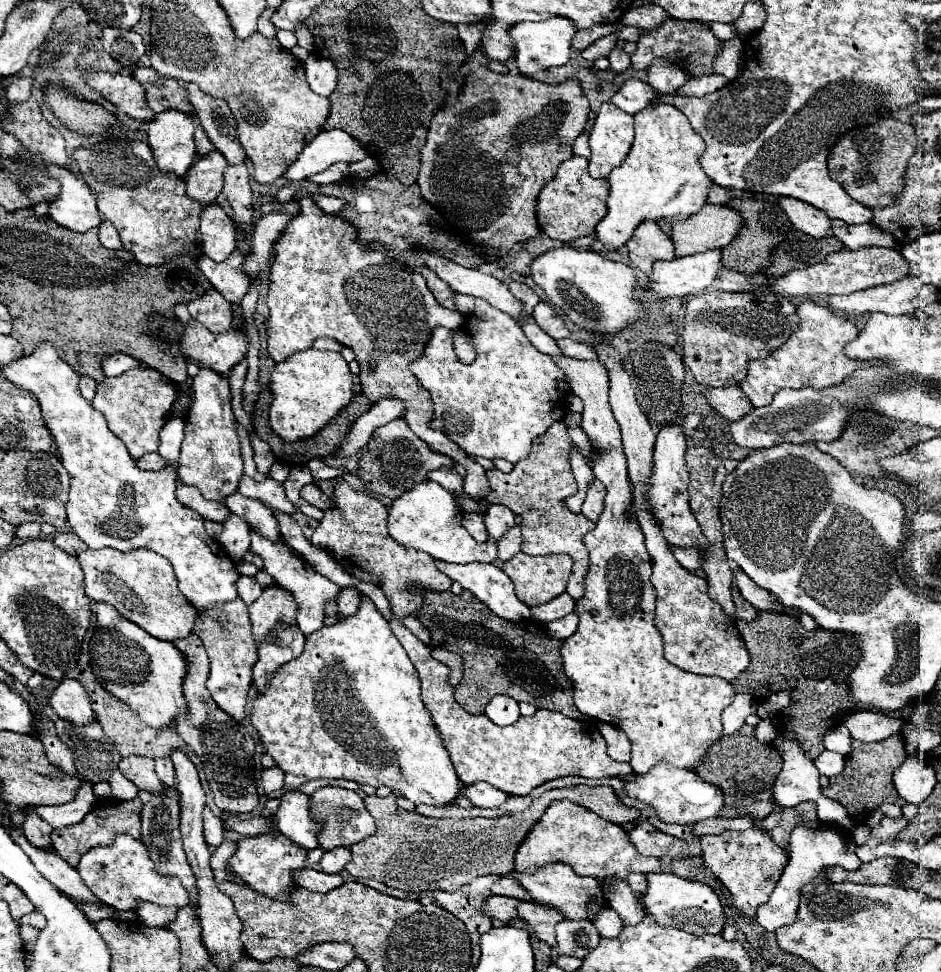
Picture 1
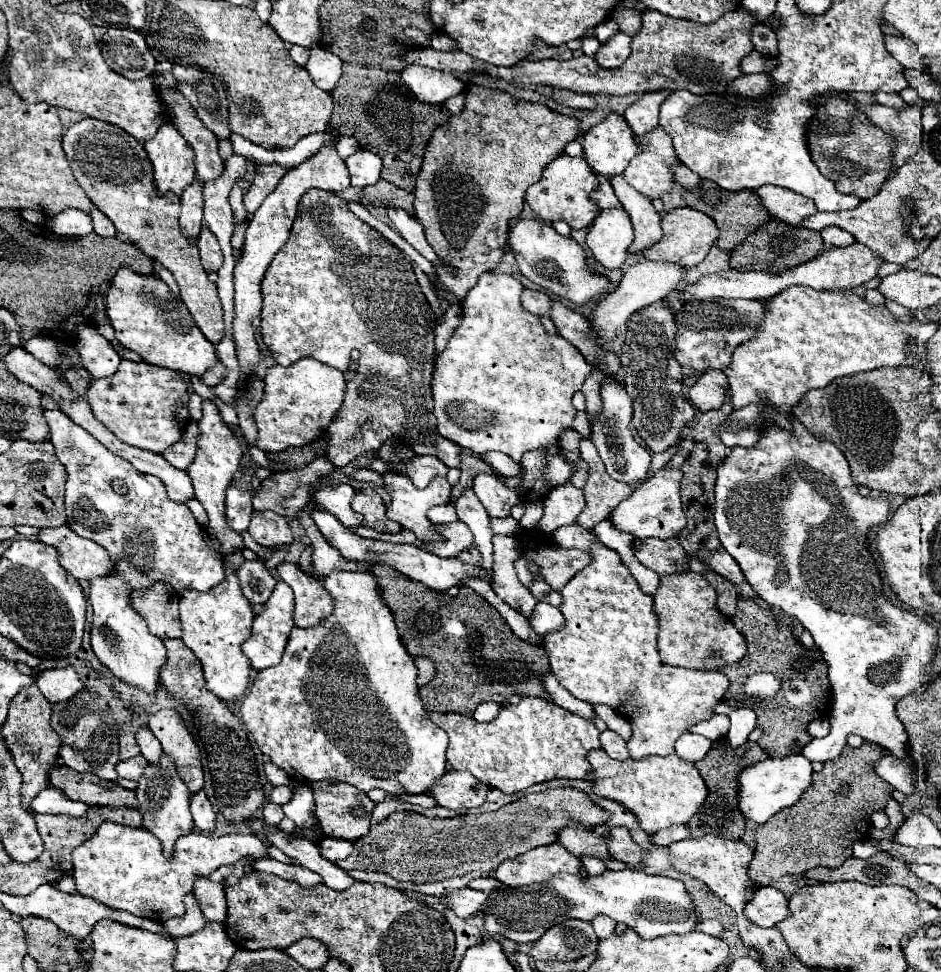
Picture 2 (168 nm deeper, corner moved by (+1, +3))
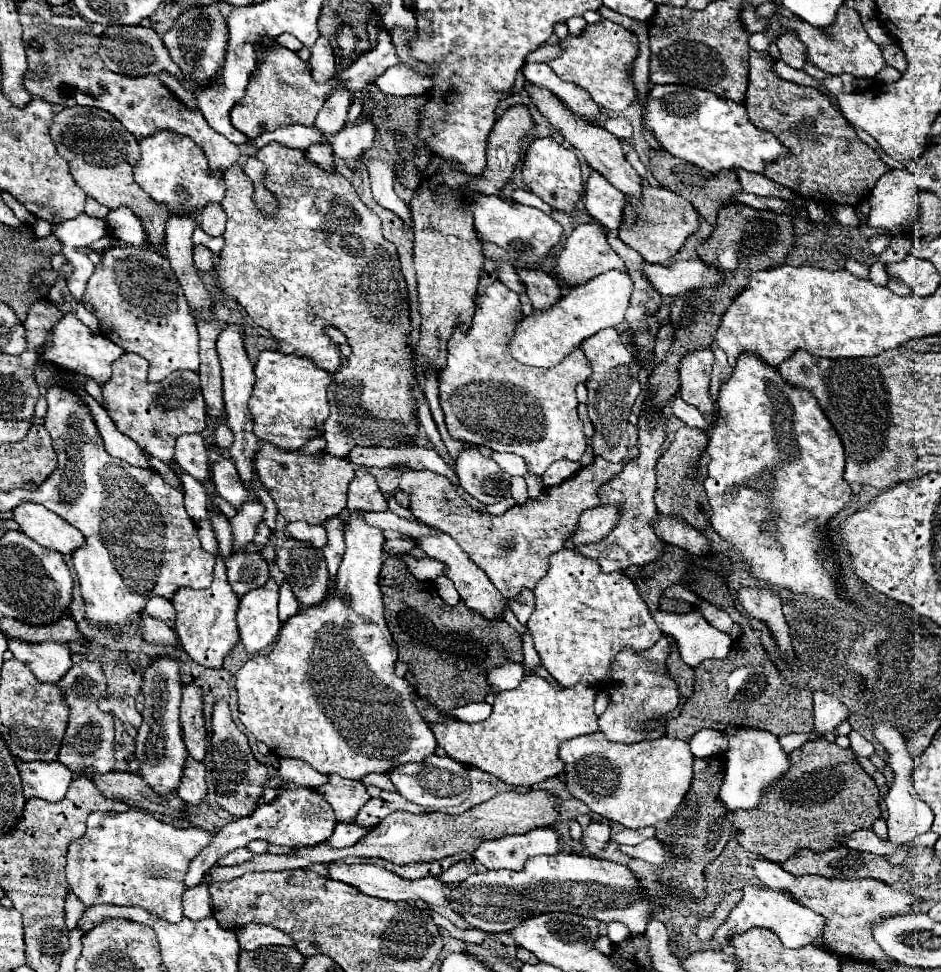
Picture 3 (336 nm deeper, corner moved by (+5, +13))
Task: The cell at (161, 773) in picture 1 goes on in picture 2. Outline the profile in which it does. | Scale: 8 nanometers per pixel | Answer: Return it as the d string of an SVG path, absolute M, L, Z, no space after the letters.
M142 728L138 732L138 744L140 744L140 750L142 750L142 756L148 760L148 762L158 762L158 756L162 756L162 746L158 744L158 738L146 728Z

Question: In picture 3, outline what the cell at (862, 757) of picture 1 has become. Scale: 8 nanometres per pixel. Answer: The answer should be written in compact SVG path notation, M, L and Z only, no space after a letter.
M824 738L810 740L790 752L790 770L762 794L762 802L754 810L734 812L732 828L736 842L748 852L782 864L800 848L826 852L838 848L834 844L836 836L872 828L880 818L878 788L854 758L850 748L844 750Z

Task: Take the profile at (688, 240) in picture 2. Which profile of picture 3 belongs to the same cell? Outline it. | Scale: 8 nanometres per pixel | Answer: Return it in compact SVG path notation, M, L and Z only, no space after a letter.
M642 182L642 196L624 196L626 206L622 212L622 222L618 226L618 238L634 248L646 262L652 264L664 264L670 256L674 256L684 240L698 230L698 212L690 202L686 202L682 196L662 188L662 186L650 186Z

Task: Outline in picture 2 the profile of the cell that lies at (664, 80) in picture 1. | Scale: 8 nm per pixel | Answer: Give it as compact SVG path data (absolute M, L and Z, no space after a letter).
M644 92L640 100L630 104L624 112L626 122L630 124L634 138L658 126L658 110L670 92Z

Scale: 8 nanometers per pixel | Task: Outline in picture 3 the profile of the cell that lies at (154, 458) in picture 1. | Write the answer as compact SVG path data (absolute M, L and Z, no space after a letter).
M186 434L180 436L176 440L176 454L174 460L180 464L180 468L184 472L188 472L190 476L194 476L210 496L214 496L216 506L228 516L234 518L236 510L232 506L226 504L226 500L222 500L222 496L218 494L218 490L214 490L214 484L210 484L210 474L208 474L208 450L204 444L204 438L200 434Z

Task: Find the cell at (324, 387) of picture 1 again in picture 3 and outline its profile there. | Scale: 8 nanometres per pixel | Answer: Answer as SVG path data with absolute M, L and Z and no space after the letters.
M264 350L254 366L256 384L248 402L254 434L260 440L272 442L282 450L298 450L310 438L322 434L324 420L328 418L326 388L332 382L332 374L314 366L312 360L300 356L286 356L274 350Z

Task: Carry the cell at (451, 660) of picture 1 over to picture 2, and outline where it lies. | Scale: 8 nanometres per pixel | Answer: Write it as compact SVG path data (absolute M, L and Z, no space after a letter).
M424 656L424 658L414 658L414 664L418 666L418 680L416 680L416 684L418 686L426 686L434 678L434 662L426 660L426 656Z

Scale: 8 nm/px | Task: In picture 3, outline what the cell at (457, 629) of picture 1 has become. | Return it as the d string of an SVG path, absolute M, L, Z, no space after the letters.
M388 556L380 570L380 590L382 590L382 602L384 602L384 618L388 622L390 634L398 646L398 662L408 664L406 680L412 682L412 688L416 694L426 696L430 704L434 704L440 710L452 710L470 702L484 702L488 694L486 684L486 670L492 666L500 666L506 660L522 662L522 642L516 634L516 630L504 622L490 622L482 618L480 614L474 614L472 610L466 610L466 604L460 602L456 606L446 604L438 592L434 582L420 582L416 580L404 566L402 560Z

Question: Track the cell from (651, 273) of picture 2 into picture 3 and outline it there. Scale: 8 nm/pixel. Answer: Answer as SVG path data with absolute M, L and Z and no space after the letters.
M618 270L604 272L582 286L566 290L564 296L554 306L546 310L532 310L532 314L524 316L514 328L514 336L508 342L508 350L514 360L526 366L552 368L560 364L574 348L578 348L582 340L590 338L598 330L618 326L624 320L630 294L632 294L630 274Z

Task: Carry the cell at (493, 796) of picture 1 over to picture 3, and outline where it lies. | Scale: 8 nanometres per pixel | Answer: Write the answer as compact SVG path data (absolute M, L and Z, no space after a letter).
M432 754L426 758L426 762L420 764L406 764L406 766L396 766L386 774L390 782L396 786L398 794L402 794L406 800L422 806L432 806L432 808L448 808L462 804L468 794L470 794L470 780L468 780L468 770L464 764L458 764L450 756L436 756Z

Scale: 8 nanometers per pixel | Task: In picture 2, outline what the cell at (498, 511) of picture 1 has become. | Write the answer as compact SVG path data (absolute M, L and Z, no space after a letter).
M478 474L474 478L474 492L484 504L490 518L506 518L514 504L520 504L518 494L512 488L506 488L496 476Z

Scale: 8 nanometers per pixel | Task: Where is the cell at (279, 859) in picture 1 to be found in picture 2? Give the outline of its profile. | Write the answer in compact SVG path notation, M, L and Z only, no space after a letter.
M104 822L90 840L80 844L72 852L72 856L76 892L96 898L110 908L164 922L184 912L182 900L192 890L192 882L196 876L208 876L220 866L236 864L242 858L246 858L246 866L252 868L254 862L268 858L268 844L264 844L254 834L212 836L202 832L190 832L176 842L174 856L164 858L158 838L152 836L148 830Z

